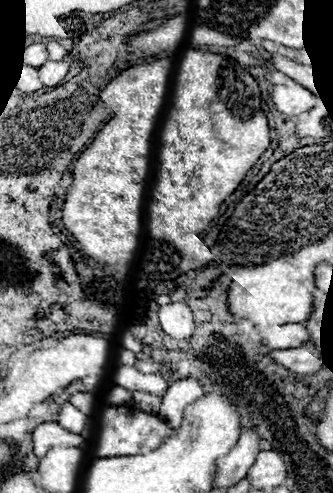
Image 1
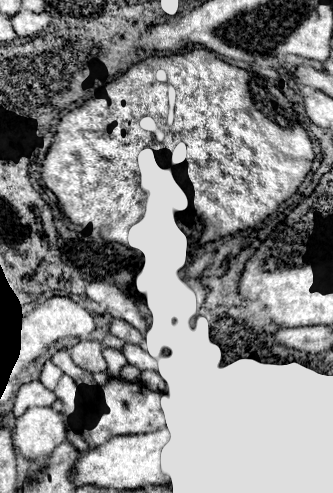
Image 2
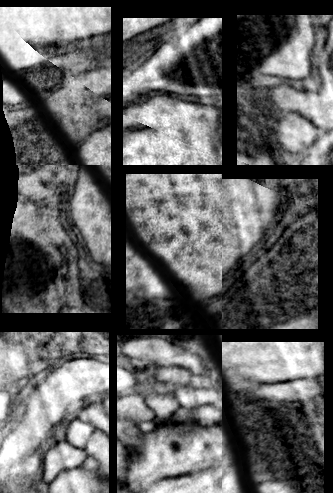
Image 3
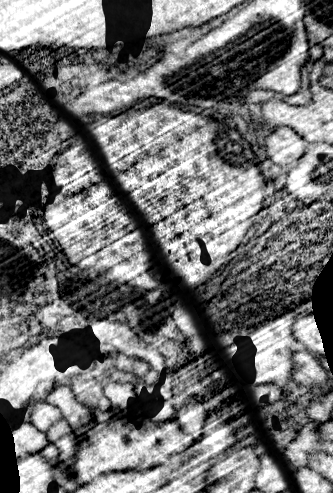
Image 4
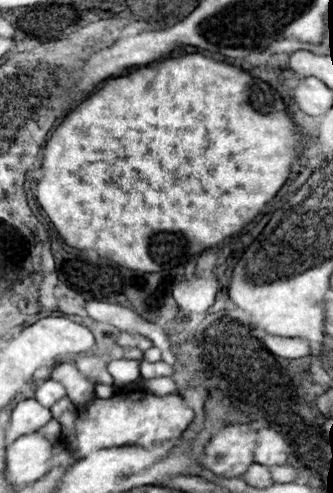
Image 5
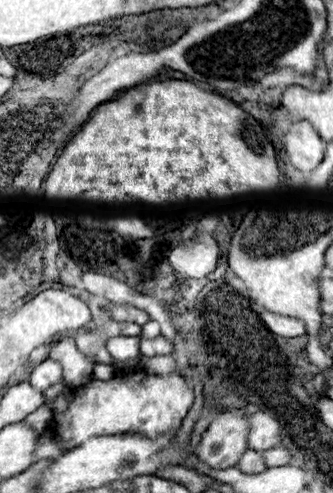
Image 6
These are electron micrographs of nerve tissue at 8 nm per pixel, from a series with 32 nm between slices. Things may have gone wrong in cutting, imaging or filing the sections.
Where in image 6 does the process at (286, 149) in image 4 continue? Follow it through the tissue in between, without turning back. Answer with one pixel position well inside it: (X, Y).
(303, 149)

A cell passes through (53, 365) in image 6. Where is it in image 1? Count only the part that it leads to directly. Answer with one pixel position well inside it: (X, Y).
(72, 419)

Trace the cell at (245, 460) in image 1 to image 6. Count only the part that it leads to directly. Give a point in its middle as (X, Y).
(225, 442)

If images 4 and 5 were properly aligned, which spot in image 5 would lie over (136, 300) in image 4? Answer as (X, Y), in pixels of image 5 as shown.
(137, 283)

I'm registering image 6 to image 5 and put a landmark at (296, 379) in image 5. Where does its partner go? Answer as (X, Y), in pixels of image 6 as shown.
(293, 358)

